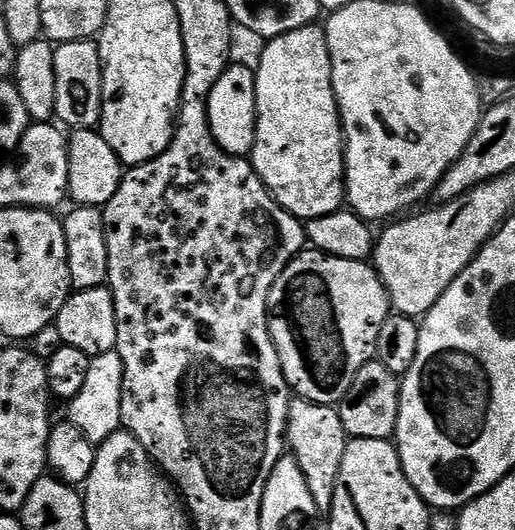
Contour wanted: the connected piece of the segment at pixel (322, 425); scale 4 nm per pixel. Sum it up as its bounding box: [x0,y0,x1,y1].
[285,397,349,511]

